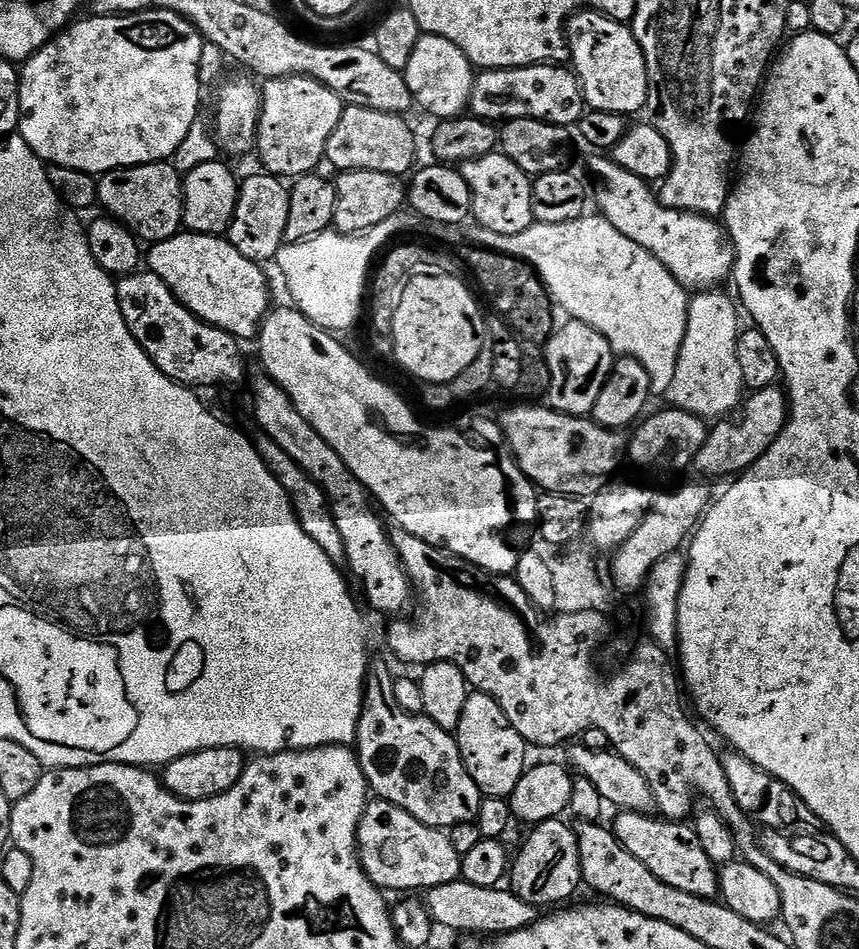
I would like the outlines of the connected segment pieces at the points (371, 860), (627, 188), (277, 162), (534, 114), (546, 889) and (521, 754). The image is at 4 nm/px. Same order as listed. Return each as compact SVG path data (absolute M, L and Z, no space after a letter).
M373 799L364 809L356 842L360 850L360 864L366 874L377 888L389 893L416 894L419 888L437 888L461 879L462 858L458 850L454 850L451 835L418 822L414 814L394 806L389 800Z
M611 158L596 160L592 164L596 176L600 179L600 208L603 217L609 220L626 238L632 239L658 259L672 272L677 282L687 290L712 290L724 279L733 275L736 267L736 248L732 237L723 223L710 216L697 216L695 212L679 212L660 203L657 193L650 189L649 181L630 174L625 168L619 168Z
M283 76L277 80L264 80L260 101L260 126L256 131L255 151L260 152L260 160L264 163L263 171L269 176L281 178L299 178L315 173L316 168L325 159L324 151L328 145L330 134L334 134L334 126L338 126L338 118L342 118L345 103L334 90L318 82L313 76Z
M531 64L525 68L494 68L476 77L470 112L481 120L541 120L547 124L576 126L584 116L584 91L575 71L568 66Z
M557 818L548 821L542 821L540 824L535 825L535 827L533 827L531 831L529 831L532 833L529 834L528 841L526 841L525 844L521 846L520 853L518 853L517 856L515 853L514 859L511 861L510 864L511 891L515 892L518 898L522 898L528 904L536 905L537 909L540 910L544 910L544 907L546 907L547 904L558 904L554 906L560 906L563 905L565 902L568 902L568 901L563 902L563 900L570 899L571 896L575 894L576 887L578 886L581 887L582 884L582 877L580 874L580 851L578 850L578 838L576 837L576 830L571 823L568 825L568 824L563 824L563 822L564 822L563 819Z
M469 691L466 707L462 709L462 722L458 722L454 735L462 762L481 793L485 797L508 798L525 774L529 744L518 730L514 730L502 706L498 706L498 702L485 692Z

